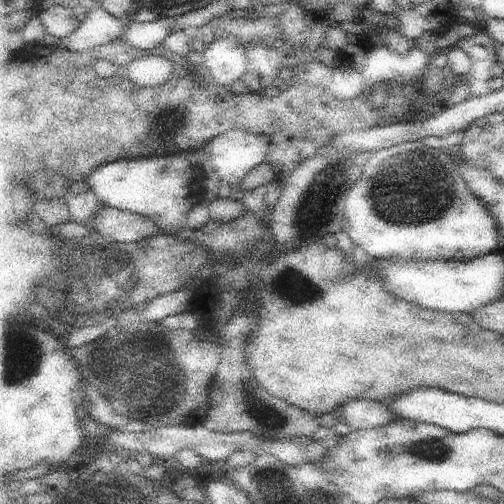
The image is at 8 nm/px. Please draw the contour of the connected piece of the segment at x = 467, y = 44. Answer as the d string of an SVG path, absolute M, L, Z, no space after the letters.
M483 29L472 38L462 38L456 45L470 58L472 71L467 75L471 86L471 95L484 97L492 90L491 69L497 61L498 44Z

